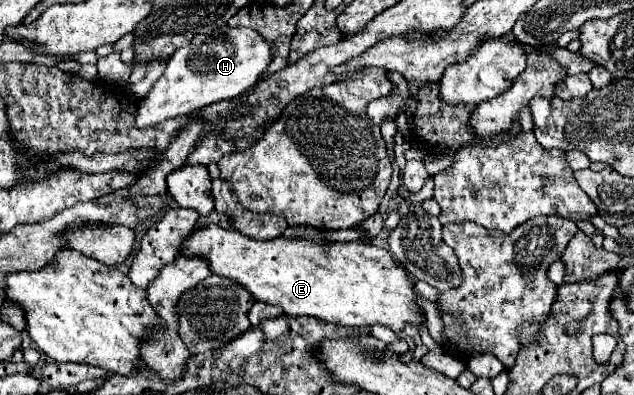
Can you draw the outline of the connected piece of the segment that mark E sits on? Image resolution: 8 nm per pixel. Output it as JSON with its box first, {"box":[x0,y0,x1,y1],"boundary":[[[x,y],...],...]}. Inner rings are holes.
{"box":[183,224,425,332],"boundary":[[[213,224],[193,230],[183,244],[183,254],[203,256],[209,262],[211,272],[239,282],[255,296],[255,300],[279,306],[289,316],[313,316],[349,328],[381,324],[393,332],[405,330],[407,324],[421,330],[421,324],[425,322],[425,316],[415,302],[415,282],[407,278],[405,268],[397,264],[387,250],[373,244],[315,244],[309,240],[287,240],[283,236],[263,242]]]}

